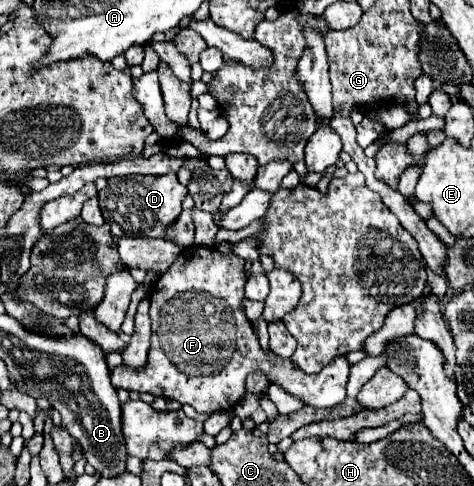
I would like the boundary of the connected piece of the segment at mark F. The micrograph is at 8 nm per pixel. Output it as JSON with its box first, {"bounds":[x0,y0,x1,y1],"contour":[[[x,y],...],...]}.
{"bounds":[112,247,350,413],"contour":[[[186,247],[182,249],[180,257],[174,265],[160,275],[150,291],[150,317],[152,317],[152,345],[148,351],[148,361],[142,367],[128,367],[118,365],[112,369],[112,385],[116,389],[138,391],[138,393],[152,393],[168,399],[176,399],[180,403],[192,405],[198,413],[214,413],[214,411],[228,411],[232,409],[246,393],[246,377],[252,371],[260,371],[268,377],[270,383],[276,383],[292,397],[300,399],[304,405],[310,407],[334,407],[346,399],[346,383],[350,363],[346,357],[332,359],[320,373],[308,375],[292,365],[292,359],[282,359],[280,355],[272,353],[270,349],[264,351],[254,335],[252,323],[244,315],[242,299],[244,299],[244,259],[238,257],[224,257],[216,253],[214,247]]]}

